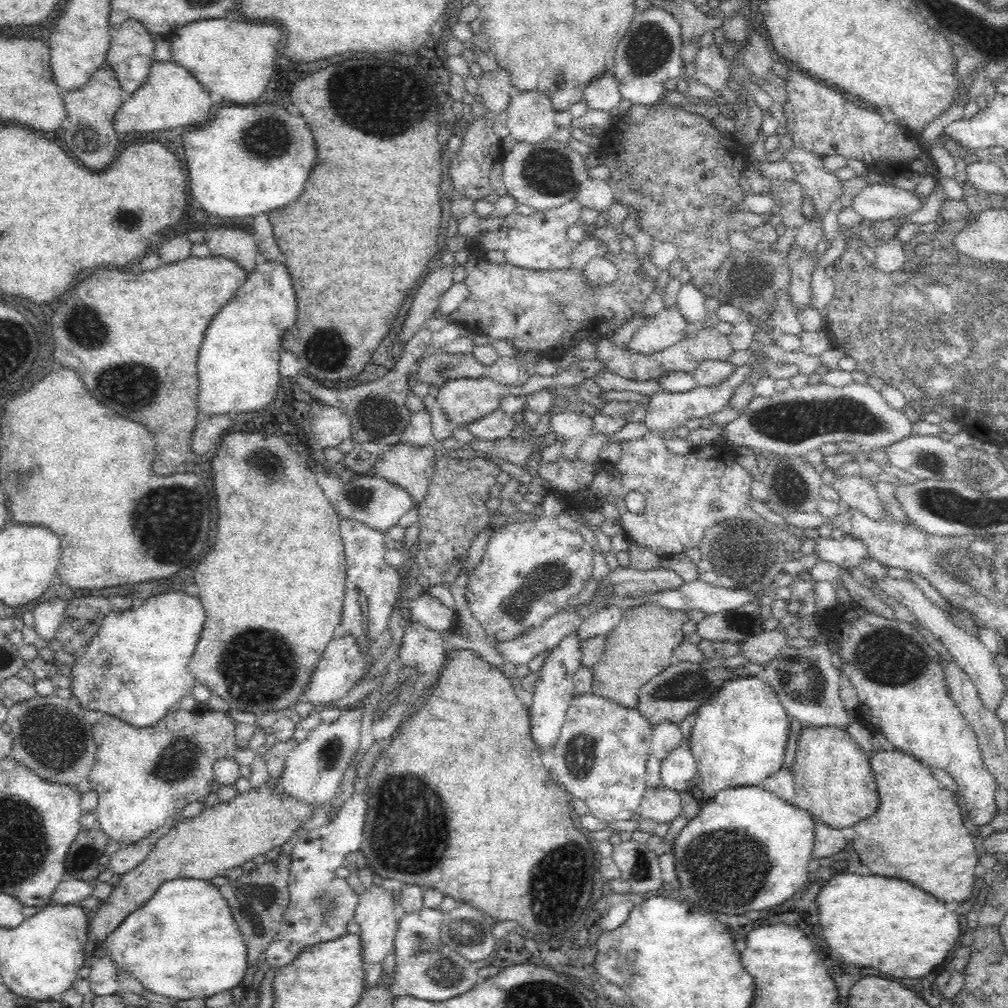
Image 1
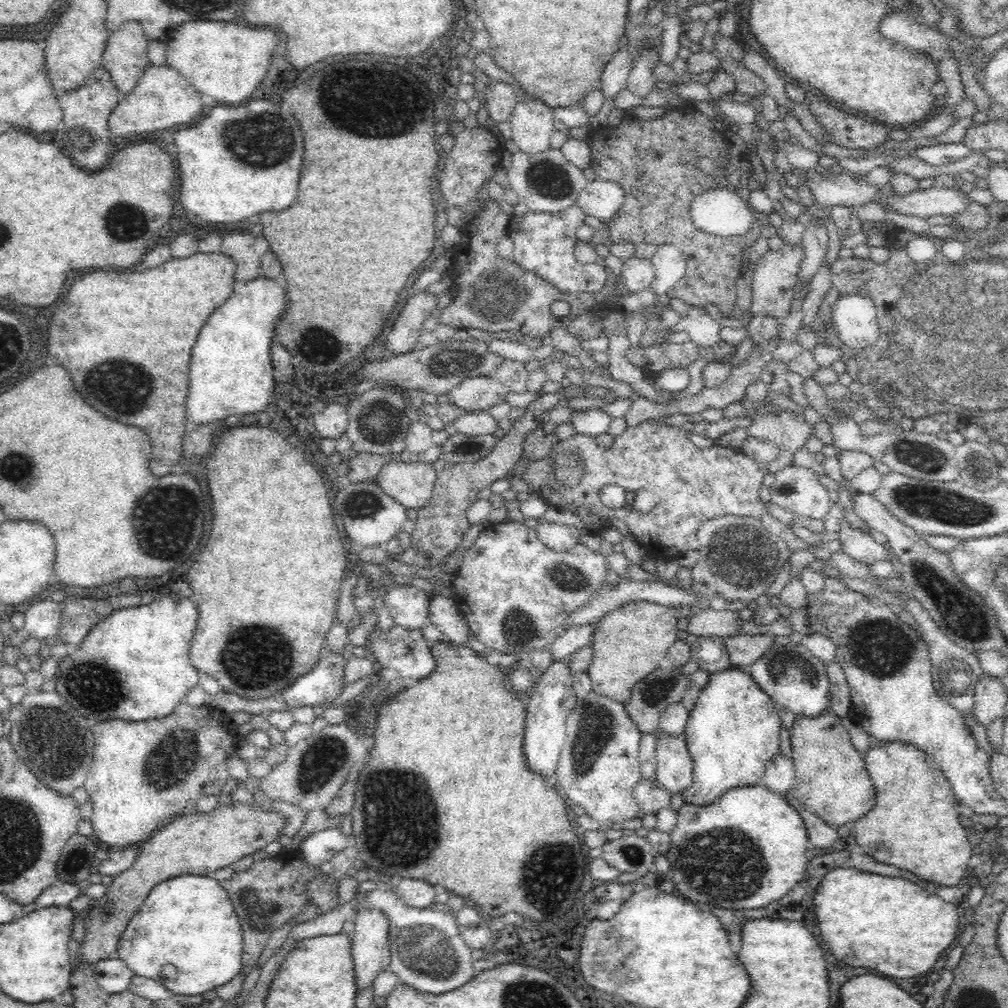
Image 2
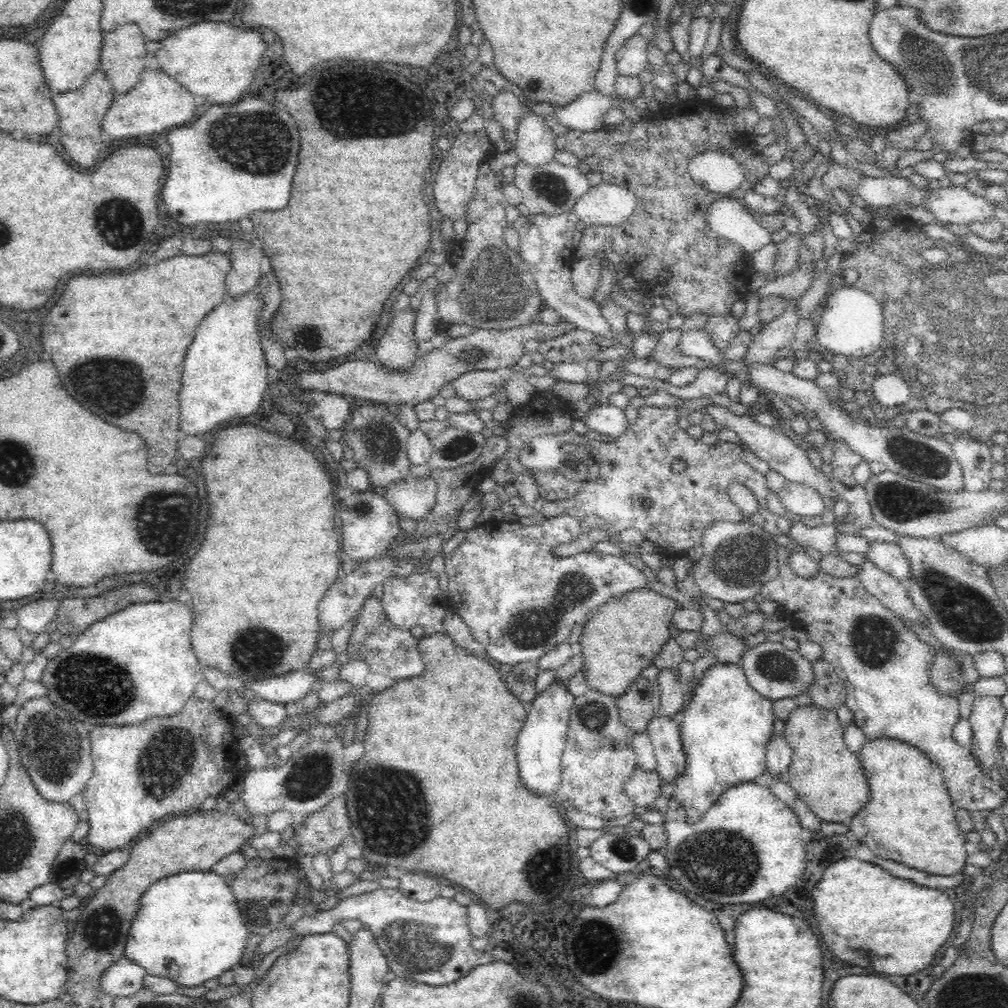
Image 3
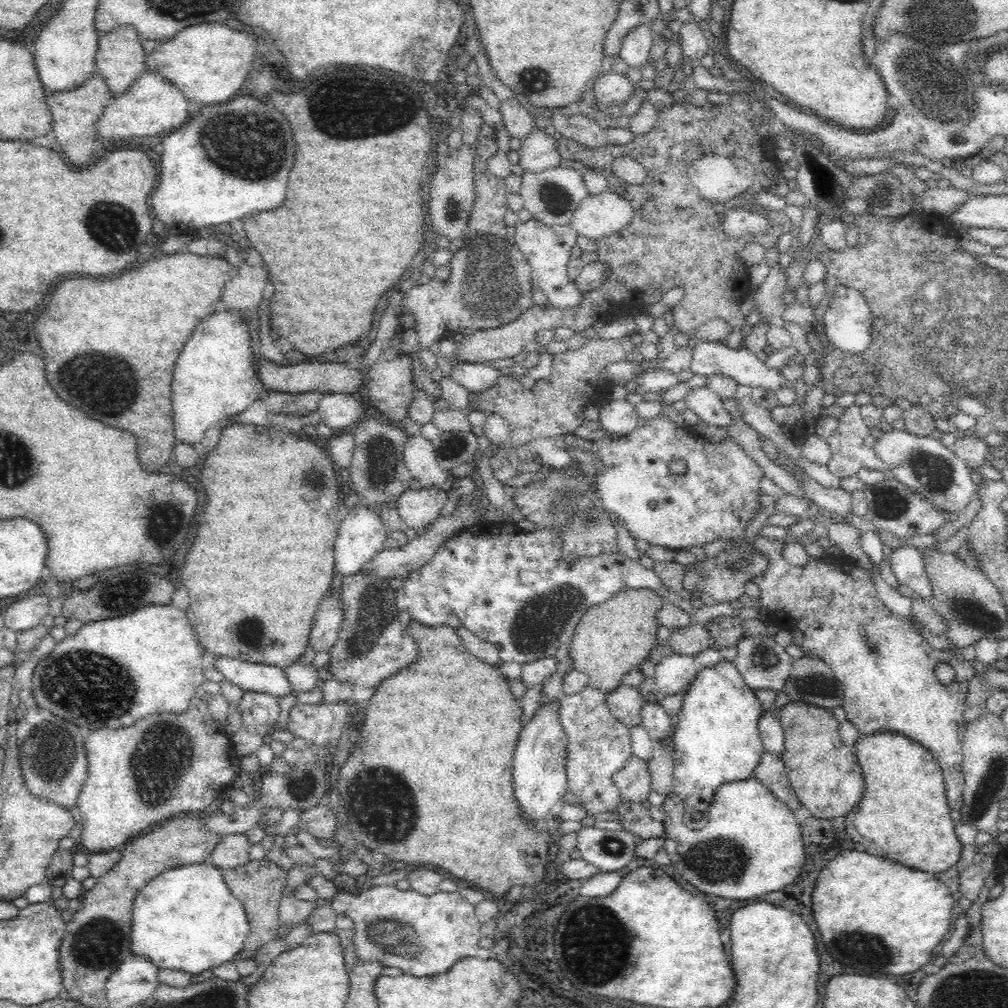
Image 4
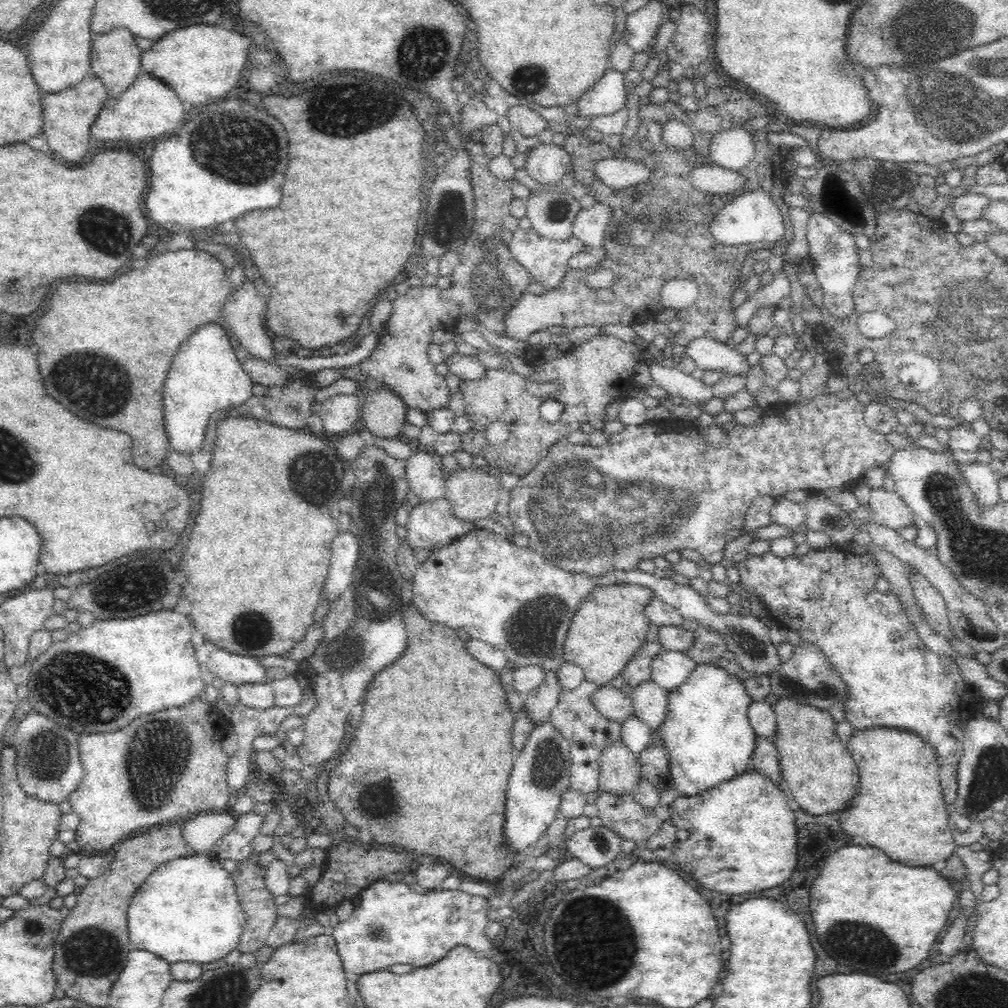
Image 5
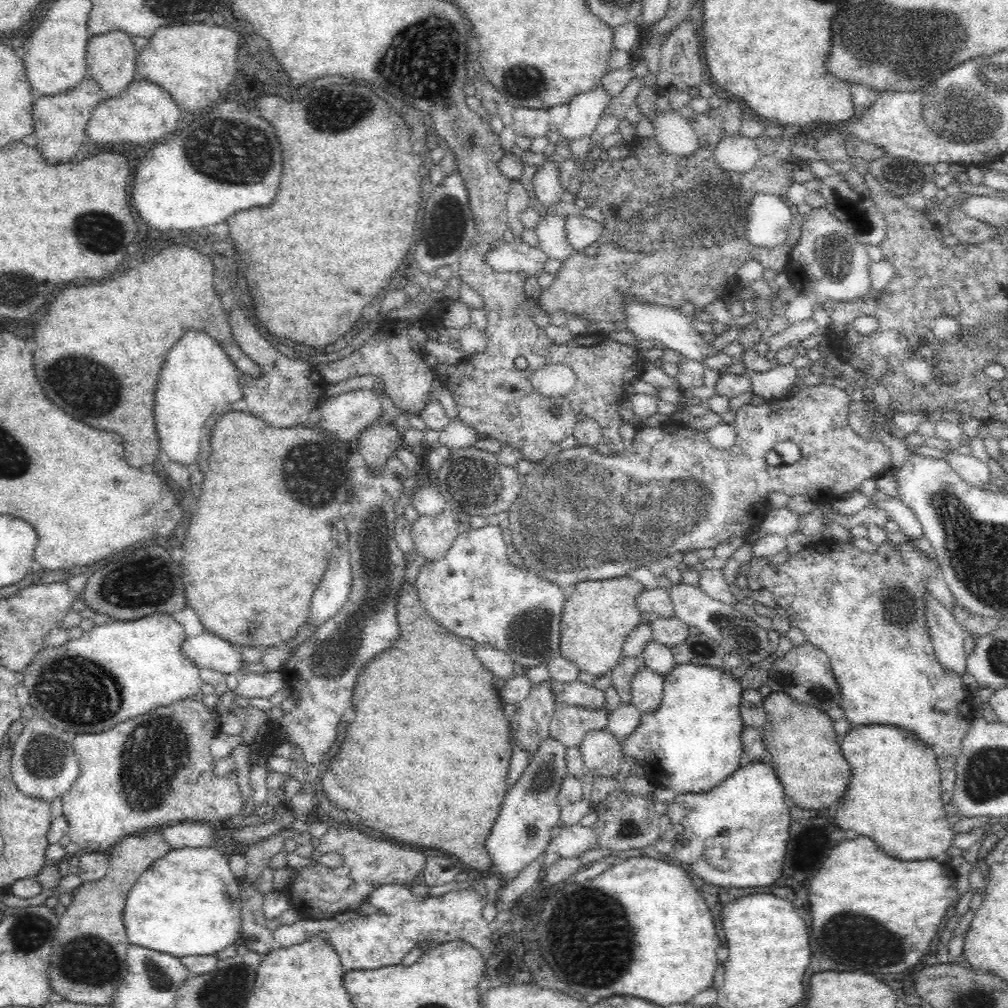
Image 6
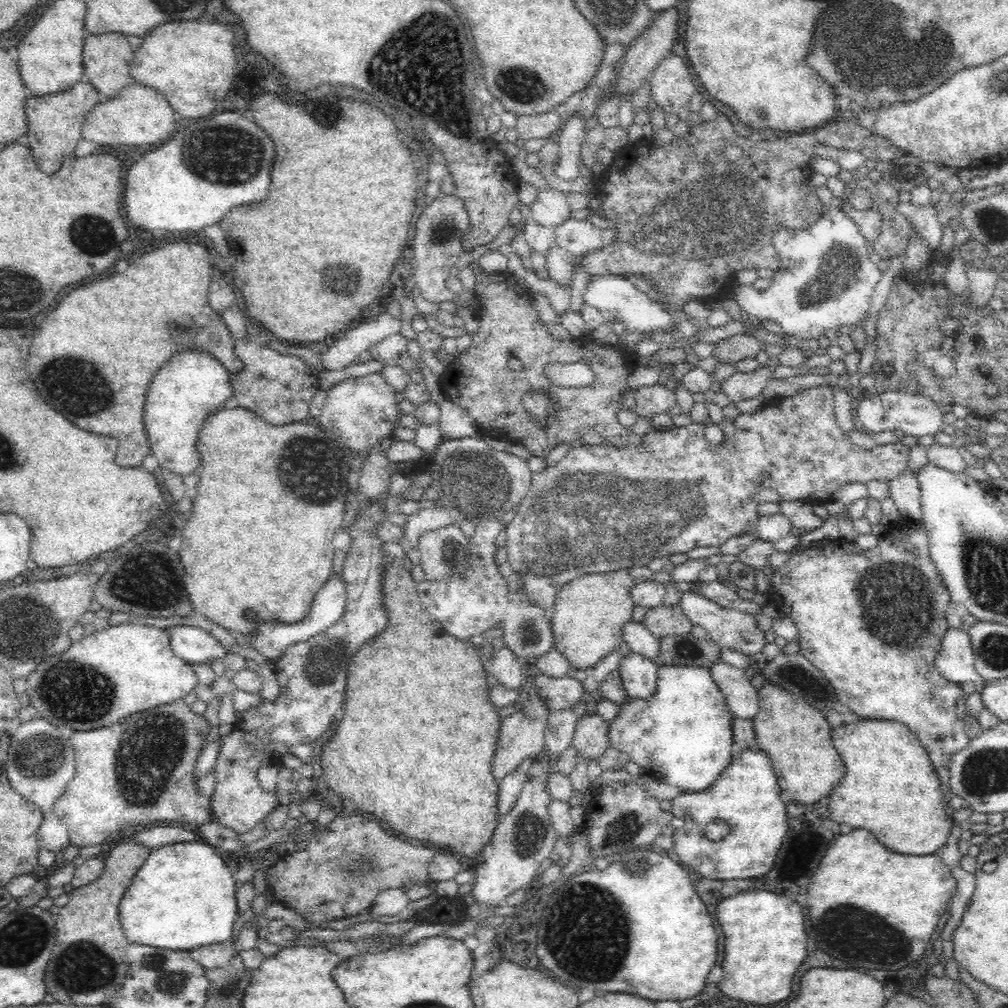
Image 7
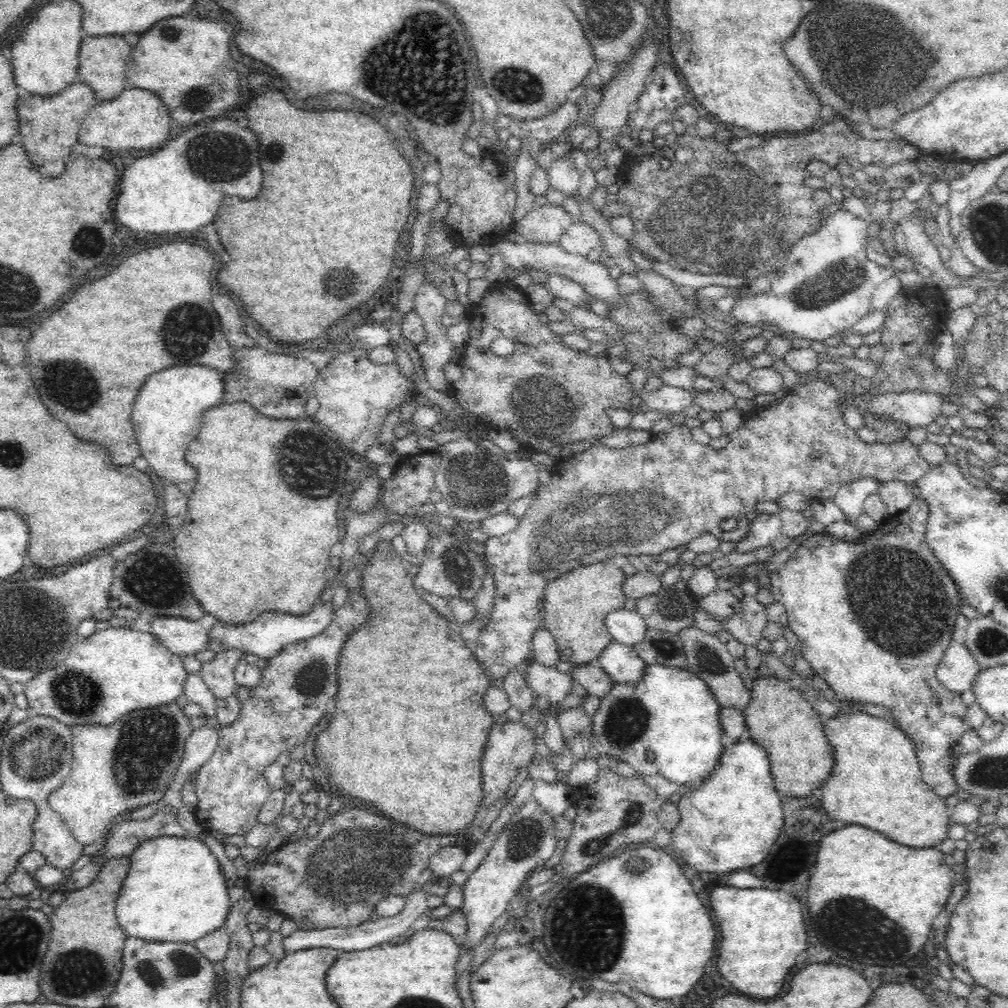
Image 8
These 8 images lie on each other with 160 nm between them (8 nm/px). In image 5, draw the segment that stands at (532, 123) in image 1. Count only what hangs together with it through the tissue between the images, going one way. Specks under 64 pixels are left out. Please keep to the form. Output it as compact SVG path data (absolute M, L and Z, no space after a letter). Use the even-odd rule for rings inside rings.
M540 144L527 152L524 168L539 185L556 185L568 172L571 156L563 147Z

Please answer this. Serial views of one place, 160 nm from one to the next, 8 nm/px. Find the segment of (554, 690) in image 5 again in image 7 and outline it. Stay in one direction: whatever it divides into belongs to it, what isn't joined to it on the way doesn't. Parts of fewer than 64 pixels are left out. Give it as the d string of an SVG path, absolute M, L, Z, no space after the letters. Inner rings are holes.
M532 693L531 697L523 702L521 710L514 711L501 721L498 738L496 738L496 750L492 756L492 775L496 783L499 784L507 774L514 772L526 758L534 760L538 752L542 750L545 746L544 728L549 713L538 695Z

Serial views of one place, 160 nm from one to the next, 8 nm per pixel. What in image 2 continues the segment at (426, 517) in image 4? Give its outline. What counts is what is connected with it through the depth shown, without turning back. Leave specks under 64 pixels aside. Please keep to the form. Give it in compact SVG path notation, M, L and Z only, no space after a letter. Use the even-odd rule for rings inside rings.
M390 460L383 467L375 482L406 510L418 510L430 502L437 480L430 463Z

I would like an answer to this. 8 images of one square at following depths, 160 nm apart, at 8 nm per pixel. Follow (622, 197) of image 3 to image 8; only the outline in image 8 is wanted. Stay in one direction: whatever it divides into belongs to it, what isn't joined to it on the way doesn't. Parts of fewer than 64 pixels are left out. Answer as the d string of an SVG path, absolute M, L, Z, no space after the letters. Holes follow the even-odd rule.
M577 219L565 230L558 243L572 254L587 256L590 250L601 244L601 240L596 229Z

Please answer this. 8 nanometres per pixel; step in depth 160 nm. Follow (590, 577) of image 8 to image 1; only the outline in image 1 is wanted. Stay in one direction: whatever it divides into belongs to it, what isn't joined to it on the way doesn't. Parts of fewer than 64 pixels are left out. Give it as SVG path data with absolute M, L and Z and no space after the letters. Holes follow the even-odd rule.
M652 602L622 610L619 624L605 636L600 660L591 668L591 692L626 708L635 708L638 688L671 665L674 648L686 638L682 626L687 620L686 611L670 610Z

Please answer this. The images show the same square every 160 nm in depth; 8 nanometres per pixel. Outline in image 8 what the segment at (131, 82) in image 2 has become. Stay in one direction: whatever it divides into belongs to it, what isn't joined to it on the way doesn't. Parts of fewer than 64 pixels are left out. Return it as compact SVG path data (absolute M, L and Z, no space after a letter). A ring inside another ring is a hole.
M83 34L83 36L84 40L82 40L79 48L79 81L86 83L92 88L96 98L102 98L102 100L116 98L116 96L127 87L127 66L133 60L131 44L122 36L122 34L95 37Z

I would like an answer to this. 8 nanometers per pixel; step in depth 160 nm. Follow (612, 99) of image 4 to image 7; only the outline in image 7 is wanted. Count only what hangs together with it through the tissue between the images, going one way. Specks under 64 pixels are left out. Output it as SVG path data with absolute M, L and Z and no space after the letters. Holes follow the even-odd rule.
M574 114L561 126L554 138L559 145L559 152L551 168L562 180L577 183L580 176L578 169L581 162L581 146L585 140L584 124L584 117L576 117Z

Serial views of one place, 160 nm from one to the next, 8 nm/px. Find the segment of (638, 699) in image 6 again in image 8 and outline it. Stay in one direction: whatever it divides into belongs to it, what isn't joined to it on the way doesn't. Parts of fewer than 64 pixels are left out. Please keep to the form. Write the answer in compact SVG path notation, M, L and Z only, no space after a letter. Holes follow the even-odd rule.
M612 641L595 661L613 682L638 682L644 674L645 662L632 647Z

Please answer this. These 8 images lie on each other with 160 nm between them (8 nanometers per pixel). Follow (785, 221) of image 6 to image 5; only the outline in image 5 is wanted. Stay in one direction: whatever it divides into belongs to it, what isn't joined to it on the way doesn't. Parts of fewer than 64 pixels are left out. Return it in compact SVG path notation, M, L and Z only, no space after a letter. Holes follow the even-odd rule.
M762 190L746 192L746 194L738 196L736 200L732 200L730 204L726 204L718 212L710 230L712 230L714 238L726 246L755 242L776 243L785 234L784 218L780 210L780 203L774 201L769 193Z

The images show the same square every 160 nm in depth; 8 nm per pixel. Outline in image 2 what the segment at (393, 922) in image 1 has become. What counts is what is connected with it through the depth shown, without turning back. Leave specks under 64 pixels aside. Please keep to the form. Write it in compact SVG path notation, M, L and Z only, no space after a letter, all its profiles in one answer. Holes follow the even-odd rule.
M362 909L354 917L351 956L356 977L356 994L370 990L379 972L389 969L388 917L378 909Z

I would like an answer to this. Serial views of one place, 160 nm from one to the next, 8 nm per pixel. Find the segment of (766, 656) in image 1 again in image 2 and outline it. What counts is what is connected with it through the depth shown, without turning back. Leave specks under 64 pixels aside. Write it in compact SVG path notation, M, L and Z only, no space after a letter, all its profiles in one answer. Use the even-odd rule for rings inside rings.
M768 633L724 636L722 645L724 651L728 653L730 666L741 667L756 662L773 645L772 638L773 636Z

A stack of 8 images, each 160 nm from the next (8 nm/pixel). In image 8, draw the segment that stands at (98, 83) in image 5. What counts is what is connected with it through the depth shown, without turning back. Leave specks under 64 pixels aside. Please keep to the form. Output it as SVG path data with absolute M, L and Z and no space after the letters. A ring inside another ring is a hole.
M80 81L69 84L64 90L41 97L40 95L24 96L16 100L16 110L20 118L20 136L22 146L30 158L30 162L36 166L36 170L44 176L60 176L64 172L64 166L68 158L73 156L71 145L78 140L78 128L82 126L82 120L88 110L96 104L94 91L86 83Z

